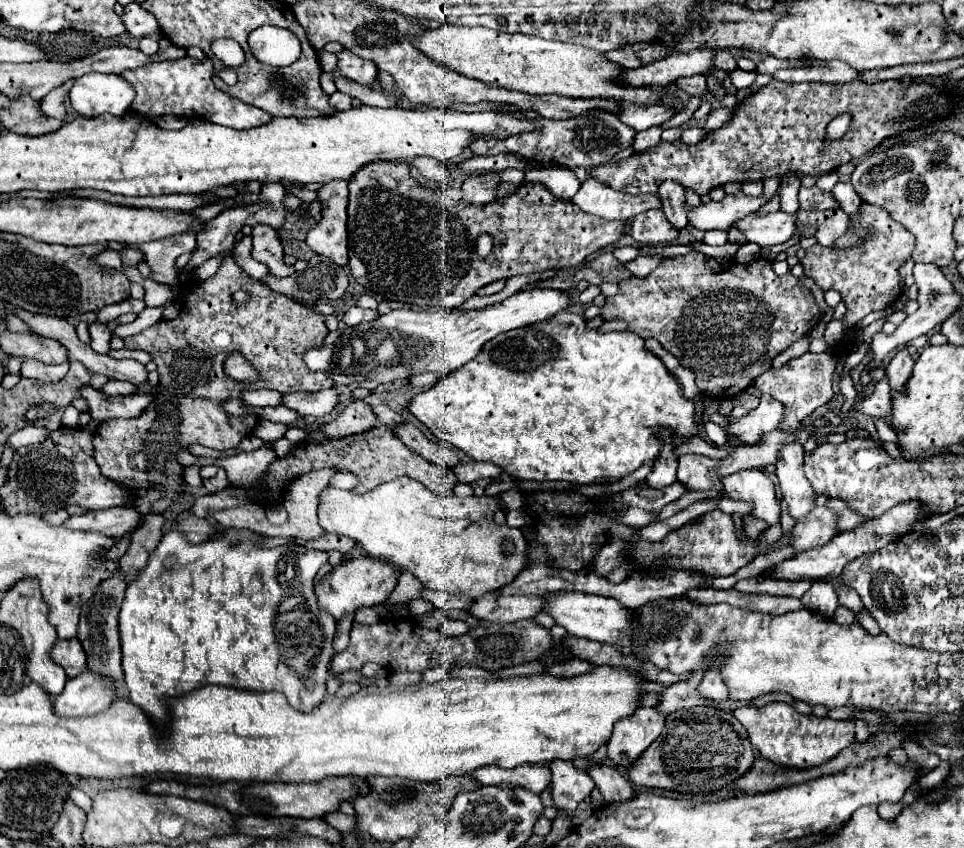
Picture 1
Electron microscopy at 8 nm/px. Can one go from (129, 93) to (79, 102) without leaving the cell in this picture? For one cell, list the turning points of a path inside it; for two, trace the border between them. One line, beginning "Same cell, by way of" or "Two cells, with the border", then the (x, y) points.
Same cell, by way of (117, 100), (82, 97)

